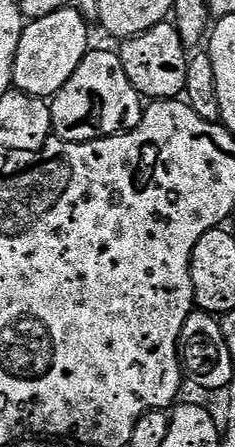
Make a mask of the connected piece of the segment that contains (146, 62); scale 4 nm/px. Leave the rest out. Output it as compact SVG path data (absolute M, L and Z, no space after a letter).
M164 21L148 31L124 39L120 47L123 48L118 48L117 54L121 57L121 65L125 65L125 77L129 77L140 96L151 101L179 99L186 92L189 51L183 46L174 22Z

